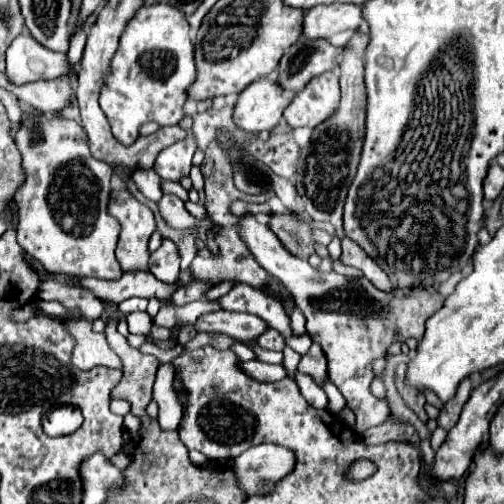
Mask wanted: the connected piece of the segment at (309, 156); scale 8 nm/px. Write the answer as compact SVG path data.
M355 34L351 38L351 42L345 46L343 50L343 56L341 56L341 62L339 62L339 70L341 70L341 104L339 104L339 110L333 118L329 118L325 124L319 124L315 130L313 130L313 140L309 144L309 148L305 148L299 156L299 180L301 184L297 186L303 200L305 200L305 208L307 208L307 214L317 220L317 222L331 222L335 226L335 236L339 240L343 240L343 220L341 220L341 214L343 214L343 204L345 204L345 198L347 198L347 190L349 190L349 184L353 182L353 176L357 172L357 160L361 158L361 140L365 138L365 82L363 82L363 70L365 70L365 64L363 64L363 52L365 52L365 44L369 40L369 34Z

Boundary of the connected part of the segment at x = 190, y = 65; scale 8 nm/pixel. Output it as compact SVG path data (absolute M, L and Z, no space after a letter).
M171 4L141 6L123 30L109 74L101 86L99 104L111 124L113 136L129 146L139 138L139 128L145 122L157 122L159 126L177 124L183 118L187 88L195 78L193 42L185 14Z

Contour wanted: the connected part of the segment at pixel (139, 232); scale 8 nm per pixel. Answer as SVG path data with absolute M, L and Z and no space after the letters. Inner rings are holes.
M113 188L109 196L107 212L117 218L121 226L117 242L117 260L123 270L147 270L145 260L149 258L147 242L155 232L153 212L141 204L127 188Z

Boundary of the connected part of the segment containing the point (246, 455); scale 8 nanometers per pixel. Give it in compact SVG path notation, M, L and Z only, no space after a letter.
M259 444L257 448L249 448L249 452L243 452L233 462L237 486L247 498L271 494L275 484L295 468L293 452L277 444Z

